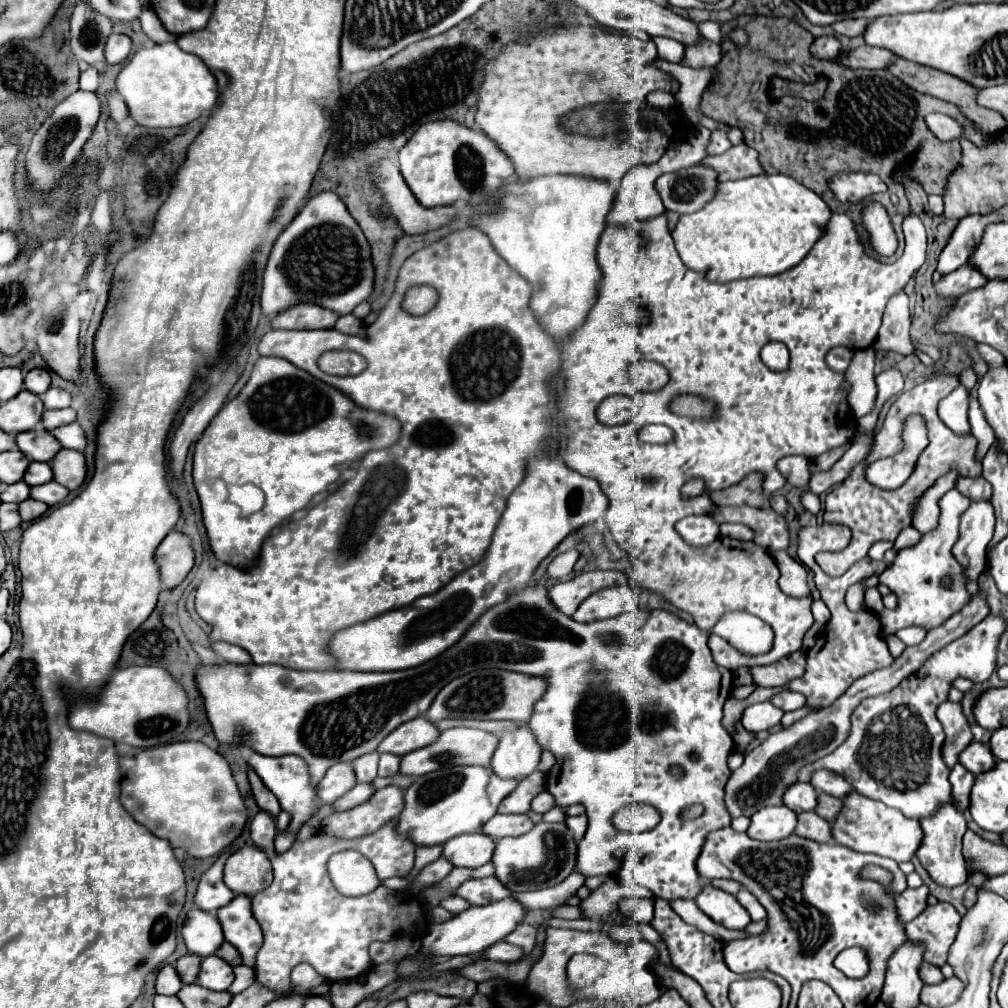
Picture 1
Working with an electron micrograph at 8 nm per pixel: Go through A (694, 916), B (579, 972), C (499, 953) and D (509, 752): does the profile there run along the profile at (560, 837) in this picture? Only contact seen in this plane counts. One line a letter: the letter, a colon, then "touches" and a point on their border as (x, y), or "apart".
A: apart
B: apart
C: apart
D: apart

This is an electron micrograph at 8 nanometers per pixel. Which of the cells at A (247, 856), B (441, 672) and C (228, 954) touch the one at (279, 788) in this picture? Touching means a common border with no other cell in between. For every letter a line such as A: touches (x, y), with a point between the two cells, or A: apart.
A: apart
B: touches (289, 754)
C: apart

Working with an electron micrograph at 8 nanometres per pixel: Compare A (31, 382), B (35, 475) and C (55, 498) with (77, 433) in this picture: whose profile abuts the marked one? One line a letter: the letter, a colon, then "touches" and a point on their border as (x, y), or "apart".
A: apart
B: apart
C: apart

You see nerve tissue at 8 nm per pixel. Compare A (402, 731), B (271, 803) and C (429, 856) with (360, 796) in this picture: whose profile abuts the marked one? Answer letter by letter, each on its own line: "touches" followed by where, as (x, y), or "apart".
A: apart
B: apart
C: apart

